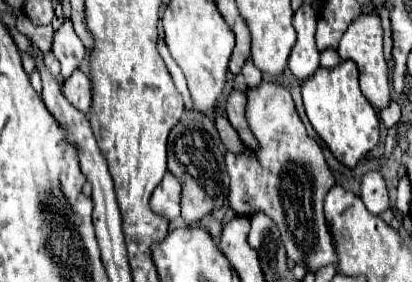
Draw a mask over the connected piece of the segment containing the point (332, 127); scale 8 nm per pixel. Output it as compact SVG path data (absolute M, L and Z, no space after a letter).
M347 60L337 68L319 68L315 76L303 82L301 96L311 126L329 146L333 156L347 168L355 168L379 142L379 116L359 90L357 66Z

